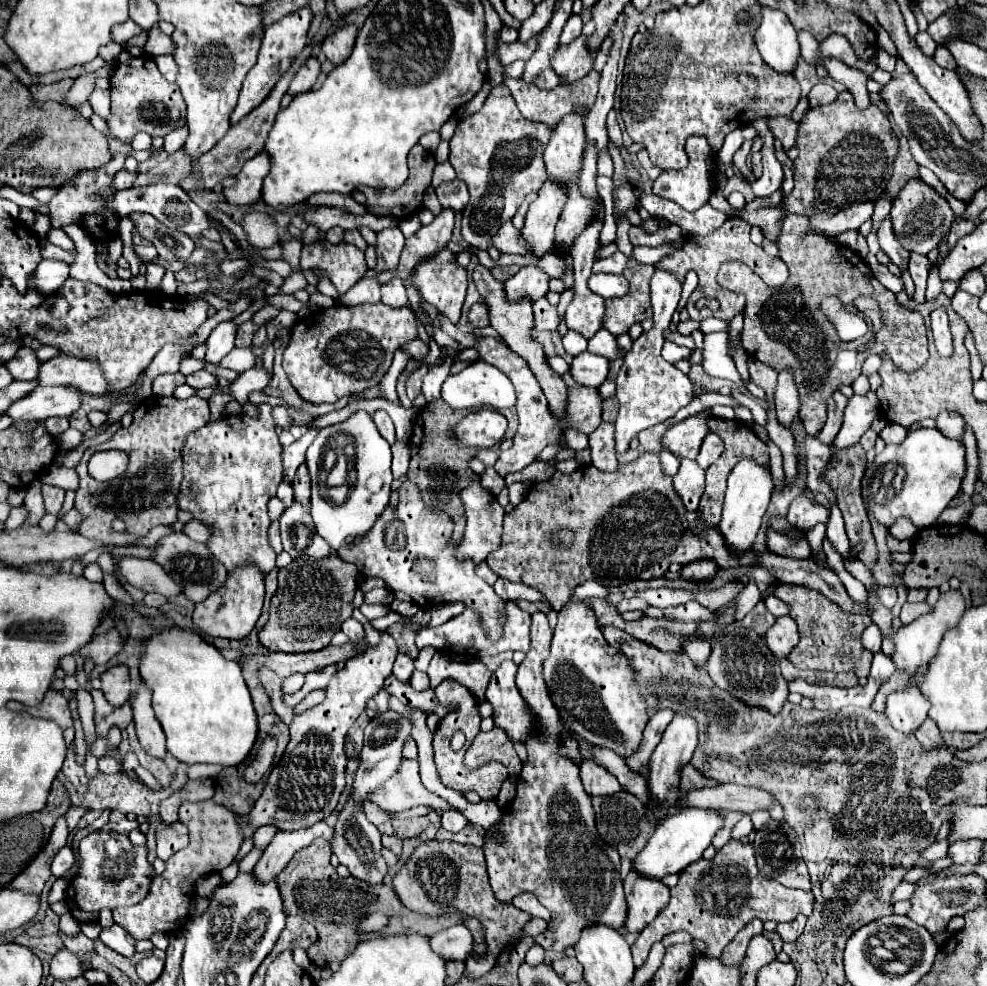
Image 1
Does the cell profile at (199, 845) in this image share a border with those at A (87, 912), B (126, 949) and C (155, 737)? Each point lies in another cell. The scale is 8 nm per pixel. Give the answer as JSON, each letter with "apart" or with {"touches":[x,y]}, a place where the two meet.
{"A":{"touches":[141,900]},"B":{"touches":[126,930]},"C":"apart"}

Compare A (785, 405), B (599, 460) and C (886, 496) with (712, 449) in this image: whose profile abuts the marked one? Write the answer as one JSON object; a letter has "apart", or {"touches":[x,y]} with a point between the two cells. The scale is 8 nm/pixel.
{"A":"apart","B":"apart","C":"apart"}

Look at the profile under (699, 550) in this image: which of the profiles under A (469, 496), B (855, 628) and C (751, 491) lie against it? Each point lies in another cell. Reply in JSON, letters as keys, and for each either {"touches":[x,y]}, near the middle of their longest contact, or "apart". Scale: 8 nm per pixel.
{"A":{"touches":[500,538]},"B":{"touches":[826,597]},"C":{"touches":[727,544]}}

